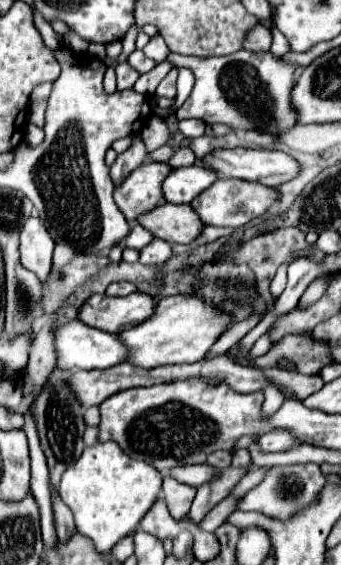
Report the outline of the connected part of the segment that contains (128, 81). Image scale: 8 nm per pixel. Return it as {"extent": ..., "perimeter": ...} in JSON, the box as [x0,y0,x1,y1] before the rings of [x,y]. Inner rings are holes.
{"extent":[116,63,140,91],"perimeter":[[[118,63],[118,65],[116,65],[118,91],[126,91],[126,89],[132,89],[138,77],[140,77],[140,73],[138,73],[138,71],[132,71],[130,67],[126,67],[126,63]]]}

